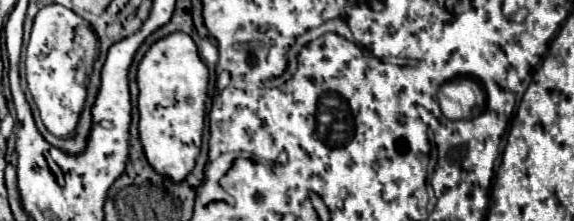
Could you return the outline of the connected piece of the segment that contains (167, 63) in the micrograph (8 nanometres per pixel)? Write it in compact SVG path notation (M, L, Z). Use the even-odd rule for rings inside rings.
M173 33L153 43L139 63L137 83L139 135L145 155L157 173L167 175L173 181L183 181L193 169L201 149L209 85L209 69L201 61L195 41L187 33Z

